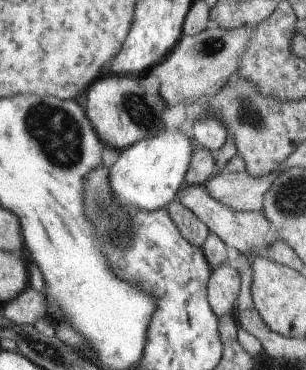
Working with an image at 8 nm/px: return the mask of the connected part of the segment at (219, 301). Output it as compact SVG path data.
M222 263L210 269L207 282L207 301L216 318L222 315L231 315L239 293L239 272Z

